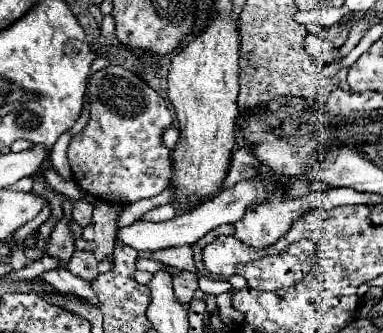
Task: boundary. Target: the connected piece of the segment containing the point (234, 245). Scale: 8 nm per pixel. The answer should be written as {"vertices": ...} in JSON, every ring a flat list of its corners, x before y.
{"vertices":[[233,235,218,236,204,248,204,266,222,276,233,276,236,274,236,266,262,258,264,250,254,250,238,242]]}

